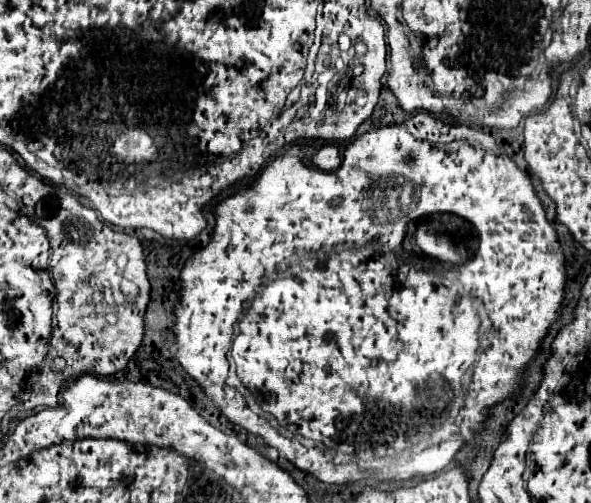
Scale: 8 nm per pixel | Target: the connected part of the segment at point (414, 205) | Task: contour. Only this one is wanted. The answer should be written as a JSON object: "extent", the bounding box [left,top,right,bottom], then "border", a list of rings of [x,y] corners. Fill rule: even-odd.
{"extent":[174,111,566,481],"border":[[[420,111],[420,113],[416,113],[414,117],[410,117],[404,123],[396,123],[396,125],[390,125],[390,127],[374,129],[374,131],[368,131],[368,133],[356,137],[354,141],[350,141],[346,145],[346,149],[344,149],[344,159],[342,159],[342,163],[340,163],[340,167],[336,171],[322,171],[322,169],[306,165],[304,147],[308,147],[308,143],[290,147],[284,155],[280,155],[272,163],[268,163],[266,169],[260,173],[260,177],[252,185],[234,191],[234,195],[230,195],[228,199],[220,201],[212,209],[212,213],[216,217],[214,235],[212,235],[210,243],[202,251],[196,251],[184,263],[184,269],[180,273],[180,281],[182,281],[182,285],[178,289],[180,299],[178,299],[178,305],[174,307],[174,315],[176,315],[176,319],[174,319],[174,335],[176,335],[174,359],[204,389],[204,393],[210,397],[210,401],[216,405],[216,409],[220,413],[224,413],[224,417],[230,423],[238,425],[238,417],[244,417],[244,428],[249,433],[254,433],[267,445],[276,448],[278,439],[285,436],[280,434],[275,427],[272,427],[270,419],[260,416],[261,414],[253,413],[249,407],[240,410],[238,413],[238,403],[234,401],[234,387],[226,385],[226,377],[228,377],[226,353],[230,351],[230,347],[232,347],[232,359],[236,361],[236,375],[240,377],[243,385],[248,387],[250,392],[260,399],[262,409],[266,413],[270,413],[280,425],[296,425],[298,427],[298,435],[302,435],[306,439],[312,439],[316,445],[322,445],[322,449],[326,449],[334,457],[338,457],[338,463],[354,465],[358,471],[368,471],[372,475],[378,475],[378,479],[408,481],[408,479],[414,479],[414,477],[430,477],[430,475],[444,470],[454,459],[454,455],[466,443],[472,443],[474,437],[484,431],[484,423],[490,419],[492,407],[496,407],[498,403],[502,403],[506,399],[516,401],[520,397],[522,385],[524,385],[524,381],[522,381],[524,371],[528,369],[528,365],[534,359],[534,355],[540,351],[542,339],[546,337],[550,327],[560,319],[560,311],[562,311],[562,303],[564,303],[566,267],[564,267],[564,255],[562,255],[562,249],[560,249],[560,243],[558,243],[556,229],[548,223],[544,205],[538,199],[538,195],[534,193],[530,177],[524,171],[520,171],[518,165],[506,153],[502,153],[502,149],[496,145],[494,137],[490,133],[478,131],[478,129],[462,125],[462,123],[442,121],[442,119],[432,117],[430,113]],[[248,205],[252,205],[254,209],[246,211]],[[462,221],[470,221],[470,225],[474,225],[474,229],[478,229],[478,235],[468,235],[468,229],[472,229],[472,227],[460,225]],[[418,225],[426,225],[430,229],[436,229],[436,231],[440,231],[440,233],[444,233],[444,235],[448,235],[452,239],[452,243],[456,245],[456,249],[458,249],[458,253],[462,257],[460,263],[456,263],[458,265],[456,267],[458,281],[462,285],[458,281],[454,281],[454,277],[450,277],[450,267],[444,267],[444,273],[436,273],[432,267],[428,267],[430,265],[428,257],[414,255],[412,251],[406,251],[406,245],[408,243],[412,245],[414,229]],[[292,247],[294,249],[312,247],[312,249],[330,249],[330,251],[338,249],[338,253],[330,253],[328,261],[318,261],[316,257],[308,257],[306,255],[306,257],[302,257],[304,265],[298,261],[292,267],[288,267],[288,271],[284,271],[284,259],[286,259],[284,257],[284,249],[292,249]],[[252,293],[256,297],[250,303],[250,307],[244,311],[244,317],[242,317],[244,301],[248,297],[252,297]],[[479,305],[482,305],[480,307],[484,308],[486,314],[479,314]],[[240,317],[242,317],[240,333],[232,341],[234,323]],[[480,345],[482,345],[482,352],[478,352]],[[472,365],[474,365],[474,381],[470,383],[470,387],[464,393],[466,403],[464,403],[464,409],[460,411],[460,417],[456,419],[460,431],[454,435],[452,441],[444,441],[434,445],[438,441],[432,439],[432,431],[438,425],[440,415],[450,407],[450,401],[456,401],[462,395],[462,391],[464,391],[464,381],[462,379],[464,379],[466,371]]]}

